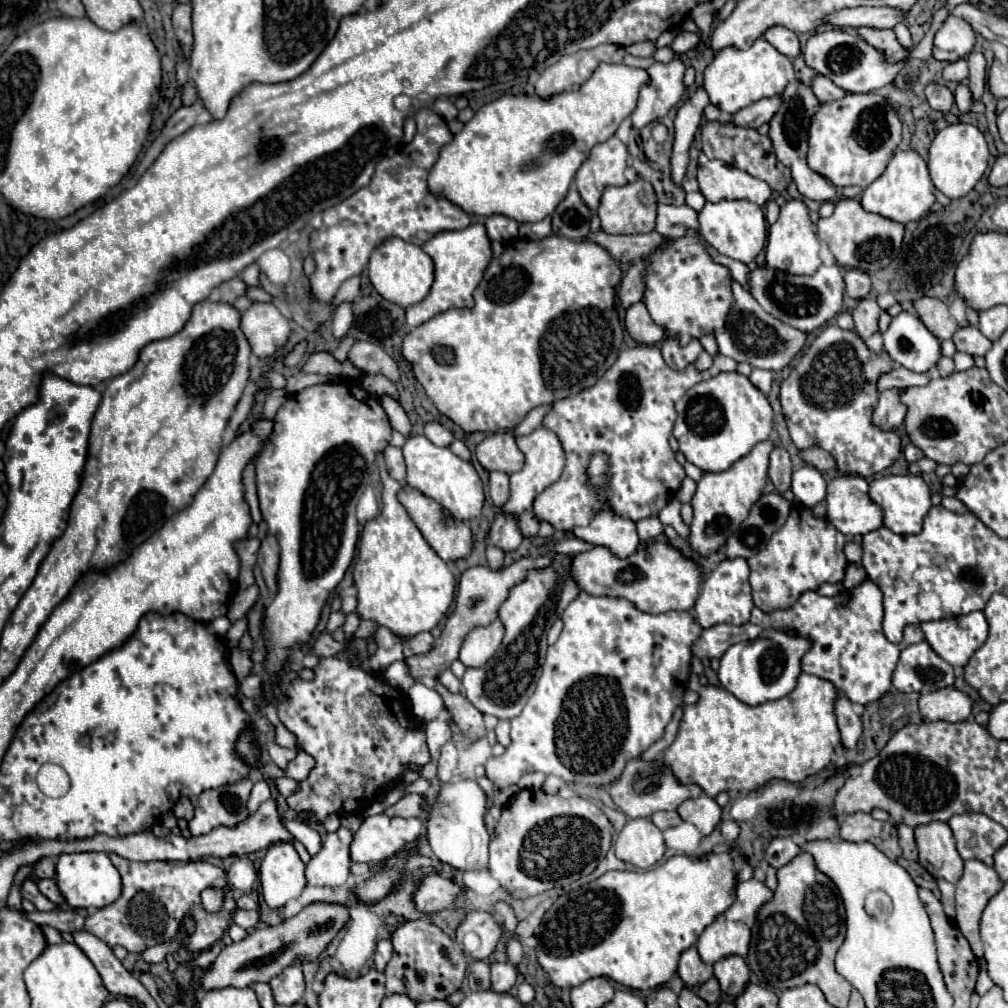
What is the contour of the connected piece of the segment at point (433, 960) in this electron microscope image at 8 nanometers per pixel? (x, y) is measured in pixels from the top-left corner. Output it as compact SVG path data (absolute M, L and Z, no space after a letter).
M425 918L409 920L393 932L391 942L395 952L385 968L389 994L407 994L415 1002L427 1002L435 998L447 998L461 988L467 970L467 960L459 946L455 946L455 940L451 940L433 922Z

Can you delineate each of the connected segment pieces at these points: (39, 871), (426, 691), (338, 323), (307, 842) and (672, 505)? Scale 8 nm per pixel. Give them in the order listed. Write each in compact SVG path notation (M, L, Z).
M41 858L35 864L35 876L39 880L43 880L43 878L55 878L55 860L53 858Z
M415 682L415 684L407 690L407 696L409 696L409 700L411 700L413 714L415 714L415 718L417 718L421 724L431 722L431 720L437 718L437 716L441 714L441 710L445 708L441 696L439 696L433 688L427 688L427 686L421 684L421 682Z
M341 302L335 310L335 322L333 322L333 338L341 340L347 336L347 330L353 322L353 312L351 312L351 302Z
M285 820L283 824L285 824L285 828L307 848L307 852L309 852L311 856L315 856L315 854L319 852L319 848L321 848L321 838L319 838L317 830L315 830L311 824L307 824L307 822L303 822L303 820Z
M671 498L671 502L669 502L661 512L659 512L659 520L661 520L663 524L673 526L675 532L677 532L679 536L687 538L687 524L681 520L679 510L681 510L681 502L679 502L677 498Z

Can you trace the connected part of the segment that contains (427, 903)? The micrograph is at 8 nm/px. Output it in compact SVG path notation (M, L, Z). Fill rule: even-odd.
M437 874L425 876L421 882L421 888L415 894L417 910L441 912L443 906L447 906L447 902L451 902L451 894L455 894L455 890L459 890L459 886L455 886L455 882L451 882L443 876L437 876Z

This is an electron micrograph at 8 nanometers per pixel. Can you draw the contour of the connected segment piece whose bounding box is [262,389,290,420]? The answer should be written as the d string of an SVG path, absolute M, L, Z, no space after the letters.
M285 389L272 390L265 400L262 418L272 420L277 410L286 402L287 395L290 394Z

